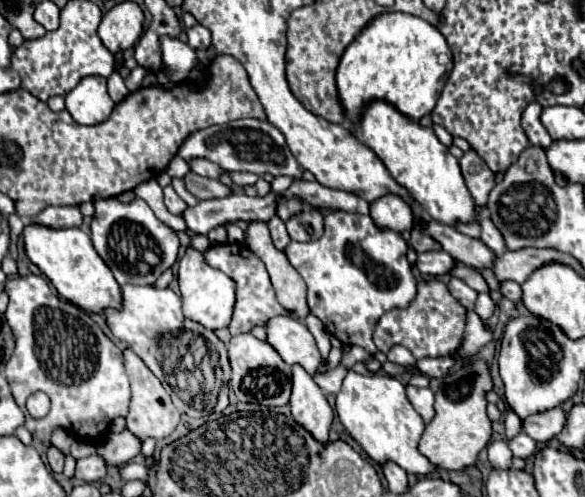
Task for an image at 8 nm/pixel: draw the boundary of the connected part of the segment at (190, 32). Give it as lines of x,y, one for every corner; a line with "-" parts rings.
195,25
195,27
187,29
187,37
189,37
189,45
193,49
209,49
211,47
211,31
203,25

